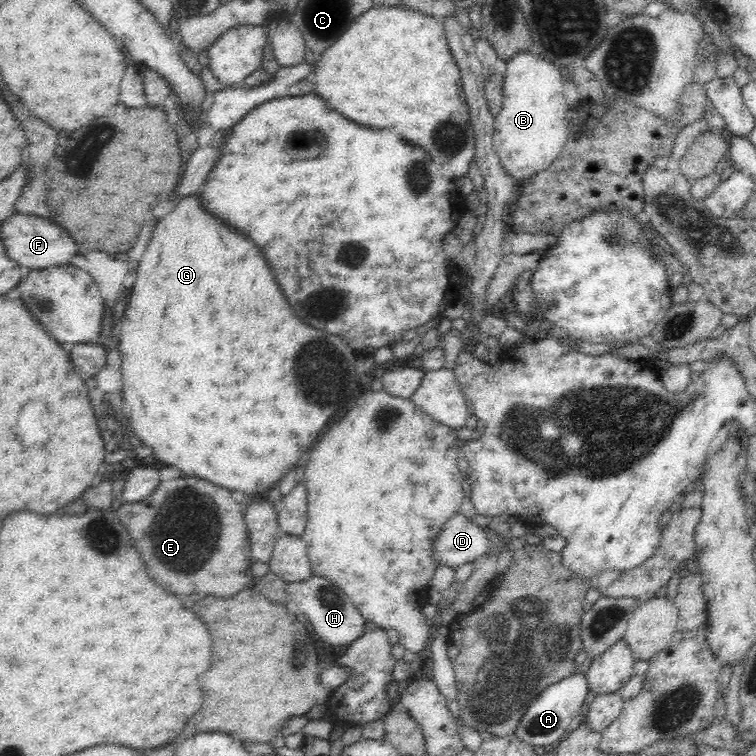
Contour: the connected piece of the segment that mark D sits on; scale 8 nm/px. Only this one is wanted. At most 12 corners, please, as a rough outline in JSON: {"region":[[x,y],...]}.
{"region":[[460,511],[435,538],[432,559],[462,566],[492,552],[482,526]]}

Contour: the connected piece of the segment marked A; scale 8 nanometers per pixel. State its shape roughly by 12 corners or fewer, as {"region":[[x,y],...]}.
{"region":[[584,672],[548,686],[514,734],[550,748],[569,733],[589,688]]}

